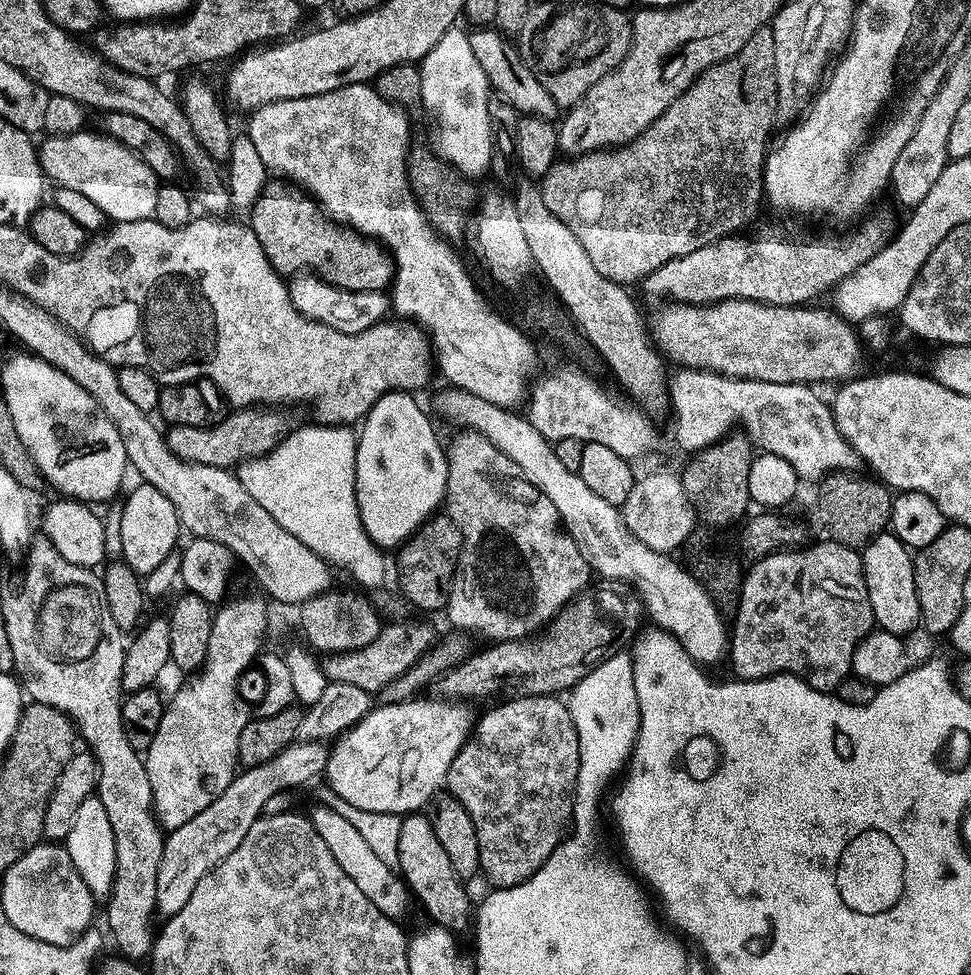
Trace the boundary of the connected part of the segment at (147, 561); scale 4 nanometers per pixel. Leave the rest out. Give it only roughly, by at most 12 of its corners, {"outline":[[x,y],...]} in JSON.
{"outline":[[141,483],[120,516],[122,560],[147,578],[182,529],[166,494]]}

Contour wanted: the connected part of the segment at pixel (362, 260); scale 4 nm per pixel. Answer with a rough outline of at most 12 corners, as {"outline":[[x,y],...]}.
{"outline":[[269,183],[252,233],[285,278],[353,294],[393,283],[377,241]]}

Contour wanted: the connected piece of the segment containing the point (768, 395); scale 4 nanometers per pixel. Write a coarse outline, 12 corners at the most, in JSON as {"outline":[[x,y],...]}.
{"outline":[[679,367],[676,440],[741,428],[806,482],[858,455],[811,385]]}

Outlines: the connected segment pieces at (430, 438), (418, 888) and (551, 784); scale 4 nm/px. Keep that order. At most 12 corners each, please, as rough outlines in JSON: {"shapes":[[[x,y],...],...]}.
{"shapes":[[[415,395],[358,436],[368,537],[399,550],[445,507],[448,454]],[[403,817],[398,872],[435,923],[474,916],[431,819]],[[521,695],[479,717],[446,788],[480,871],[522,886],[574,824],[578,726]]]}

